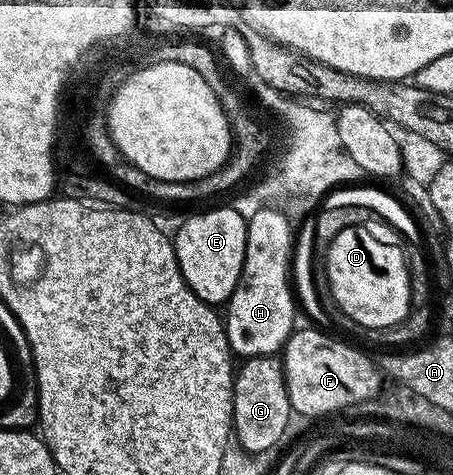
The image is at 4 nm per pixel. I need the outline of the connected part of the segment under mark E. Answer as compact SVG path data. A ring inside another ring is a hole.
M231 206L199 212L173 232L175 257L185 282L206 304L226 305L241 279L247 249L247 220Z

